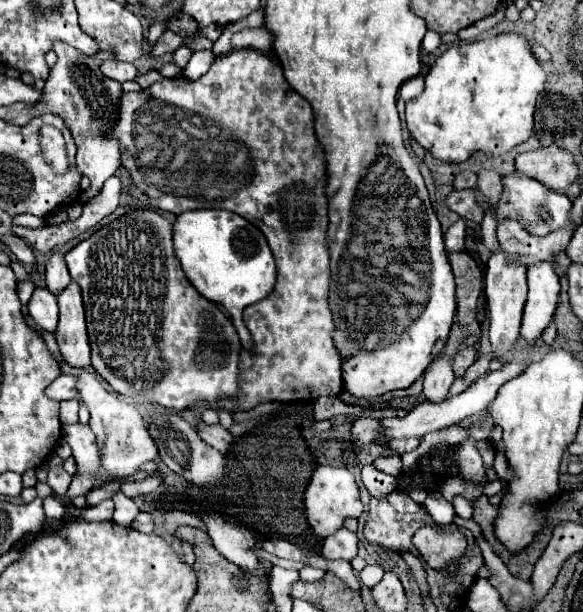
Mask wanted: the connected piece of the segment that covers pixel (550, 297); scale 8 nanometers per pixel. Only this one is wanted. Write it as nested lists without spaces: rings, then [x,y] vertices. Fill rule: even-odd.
[[[537,262],[527,268],[527,302],[523,308],[521,336],[527,346],[535,346],[543,330],[553,320],[559,304],[559,276],[551,262]]]

